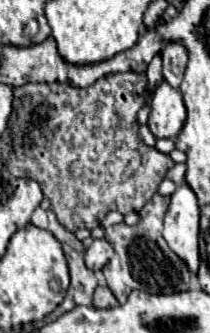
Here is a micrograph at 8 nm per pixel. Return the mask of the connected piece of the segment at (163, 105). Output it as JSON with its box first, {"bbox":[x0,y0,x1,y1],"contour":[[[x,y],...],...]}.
{"bbox":[149,81,185,139],"contour":[[[163,81],[153,97],[151,97],[151,115],[149,127],[155,137],[175,139],[185,123],[185,105],[179,89],[173,89],[167,81]]]}

